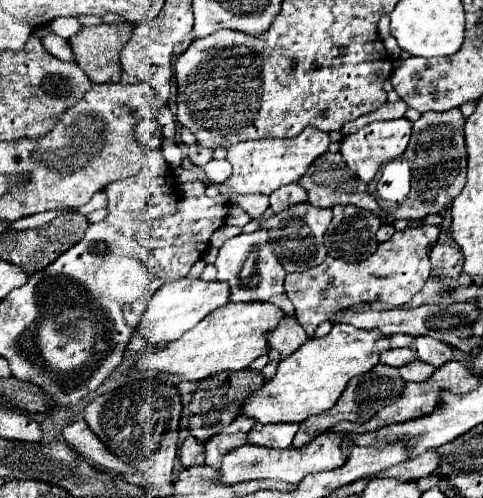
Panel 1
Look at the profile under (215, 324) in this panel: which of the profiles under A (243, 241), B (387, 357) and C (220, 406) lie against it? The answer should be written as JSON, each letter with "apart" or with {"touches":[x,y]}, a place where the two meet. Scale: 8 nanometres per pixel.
{"A":{"touches":[262,301]},"B":"apart","C":{"touches":[223,371]}}

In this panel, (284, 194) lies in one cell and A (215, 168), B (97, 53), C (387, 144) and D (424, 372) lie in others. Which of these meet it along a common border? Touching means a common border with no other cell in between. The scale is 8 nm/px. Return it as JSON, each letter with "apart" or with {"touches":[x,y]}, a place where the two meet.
{"A":"apart","B":"apart","C":"apart","D":"apart"}

